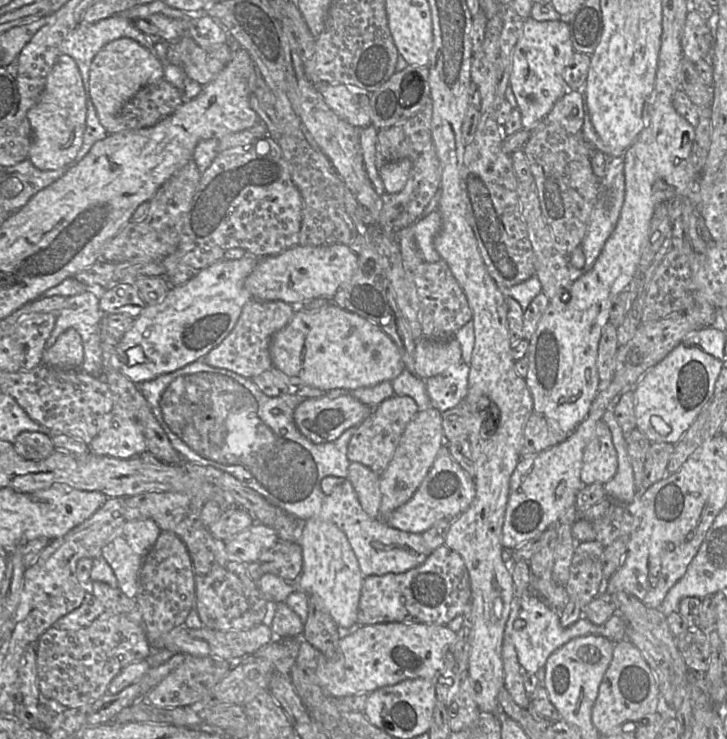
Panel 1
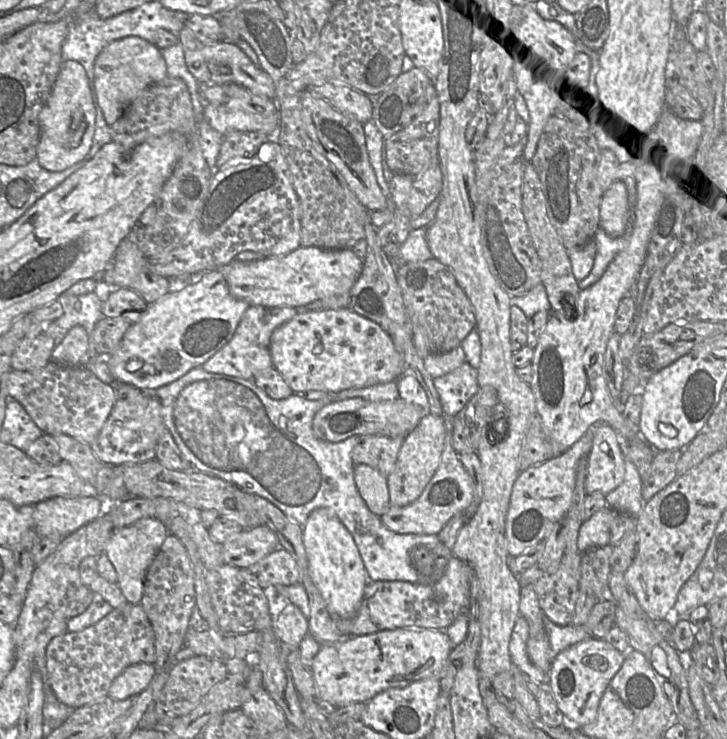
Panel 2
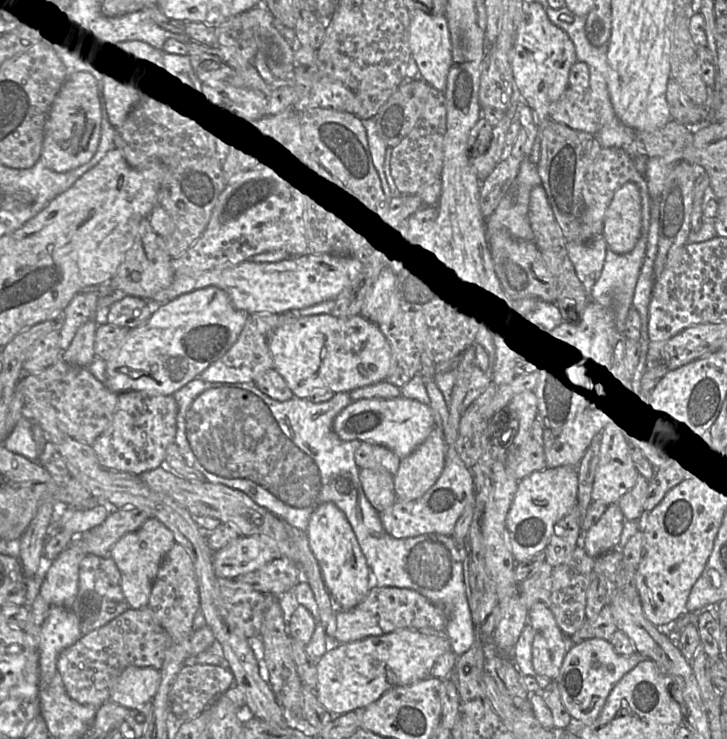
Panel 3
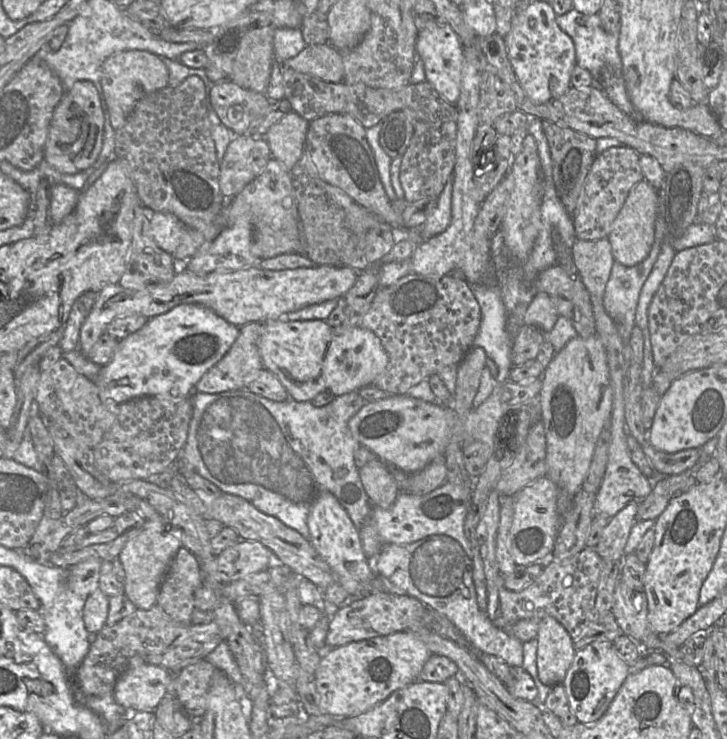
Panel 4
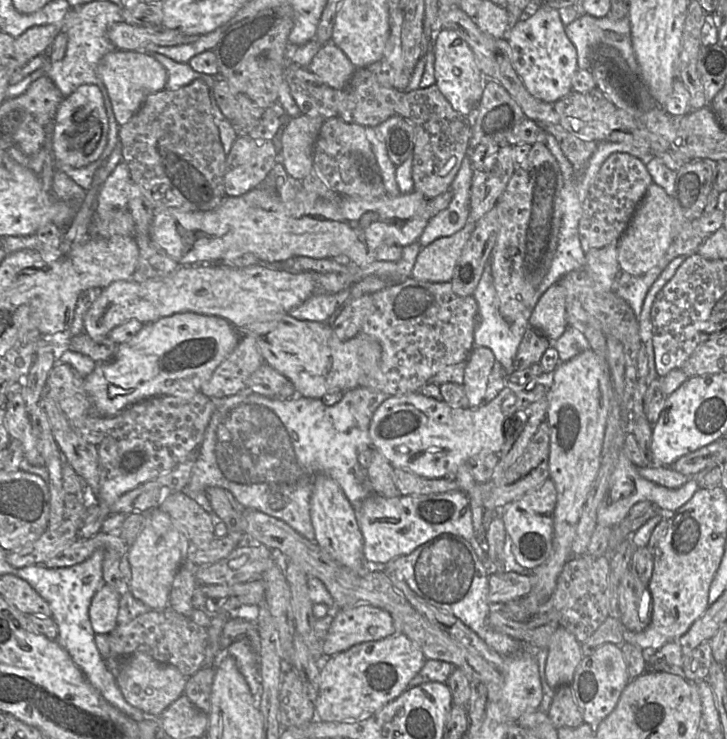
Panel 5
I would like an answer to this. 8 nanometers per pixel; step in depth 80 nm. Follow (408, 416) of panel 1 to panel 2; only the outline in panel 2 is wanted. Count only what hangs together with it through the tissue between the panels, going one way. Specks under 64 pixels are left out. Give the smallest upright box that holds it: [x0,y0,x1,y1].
[351,436,403,476]

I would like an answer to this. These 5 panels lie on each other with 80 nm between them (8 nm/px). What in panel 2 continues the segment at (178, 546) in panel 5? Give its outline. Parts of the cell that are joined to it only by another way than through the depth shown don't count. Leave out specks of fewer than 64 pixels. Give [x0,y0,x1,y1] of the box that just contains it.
[104,517,169,604]

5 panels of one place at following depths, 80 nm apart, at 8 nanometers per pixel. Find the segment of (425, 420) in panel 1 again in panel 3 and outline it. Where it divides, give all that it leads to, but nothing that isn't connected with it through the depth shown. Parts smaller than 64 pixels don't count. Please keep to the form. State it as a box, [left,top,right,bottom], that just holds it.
[394,428,445,501]

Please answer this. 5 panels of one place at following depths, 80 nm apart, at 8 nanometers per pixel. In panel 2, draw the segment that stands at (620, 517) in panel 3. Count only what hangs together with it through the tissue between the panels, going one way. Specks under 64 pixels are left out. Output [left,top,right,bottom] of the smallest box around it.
[577,504,612,552]

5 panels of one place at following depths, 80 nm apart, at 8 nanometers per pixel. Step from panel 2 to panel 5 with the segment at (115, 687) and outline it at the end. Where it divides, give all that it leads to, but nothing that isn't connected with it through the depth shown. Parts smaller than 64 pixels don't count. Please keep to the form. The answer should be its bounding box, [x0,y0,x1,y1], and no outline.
[95,634,188,716]

